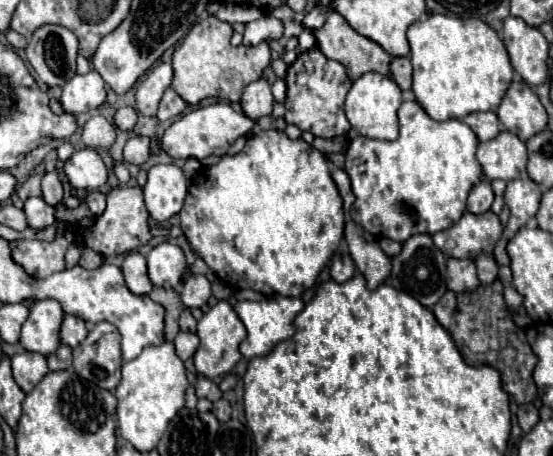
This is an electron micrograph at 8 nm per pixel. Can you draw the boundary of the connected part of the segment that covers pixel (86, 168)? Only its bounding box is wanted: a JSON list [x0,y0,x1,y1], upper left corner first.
[64,148,108,190]

